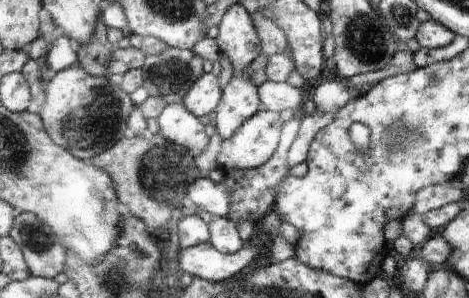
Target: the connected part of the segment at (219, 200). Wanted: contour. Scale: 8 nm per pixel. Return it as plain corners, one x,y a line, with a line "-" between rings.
201,178
191,187
188,203
197,205
212,215
227,218
231,209
231,195
225,183
216,183
209,178

